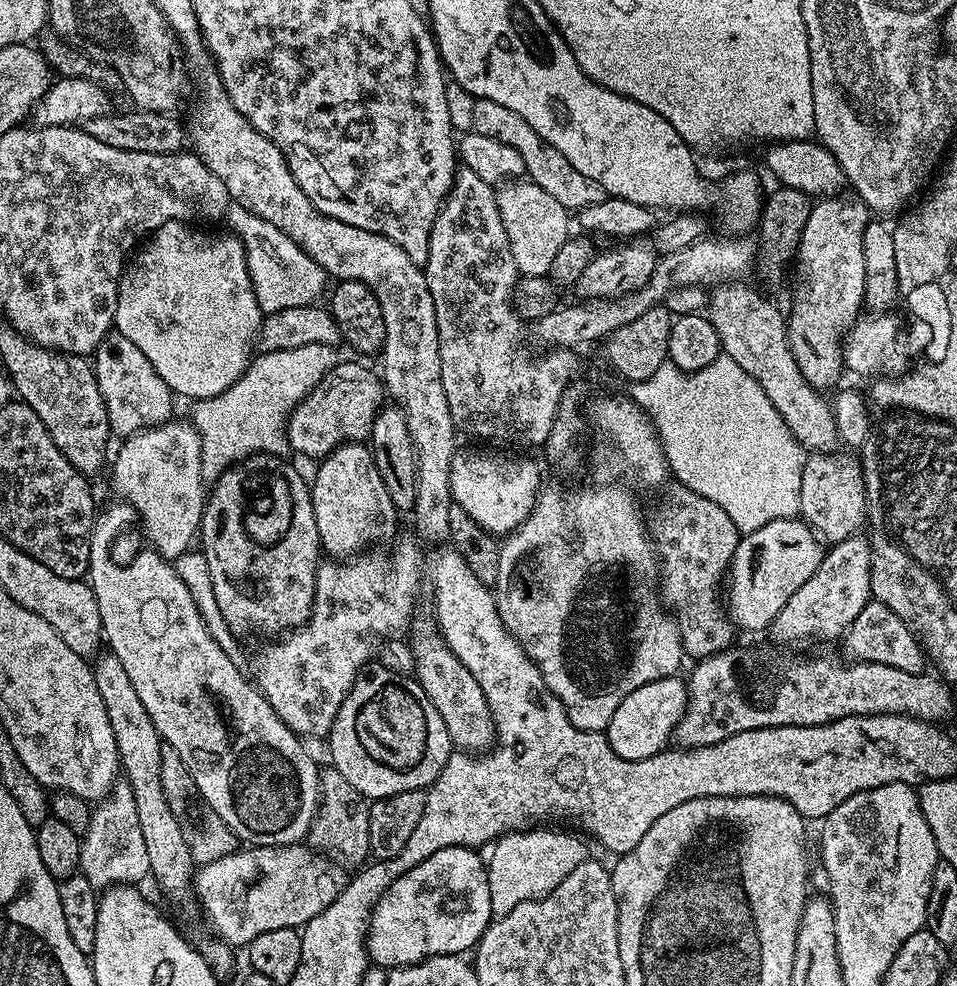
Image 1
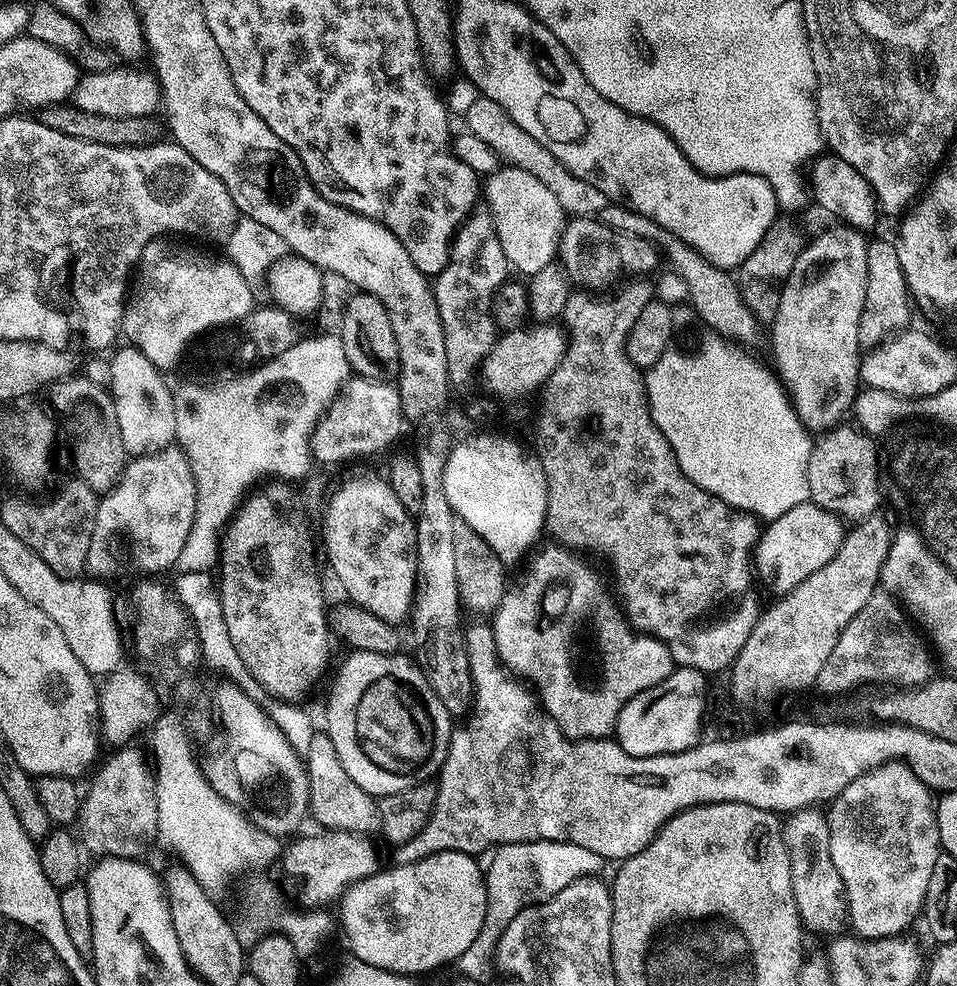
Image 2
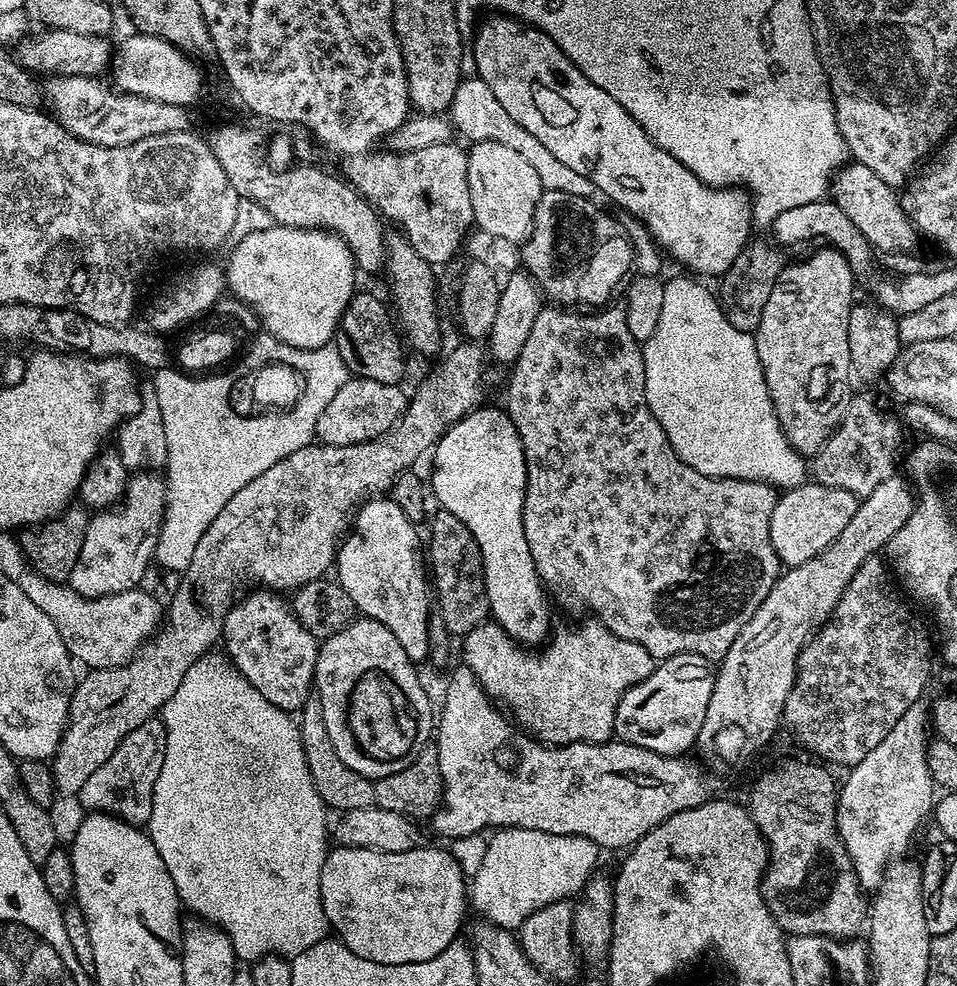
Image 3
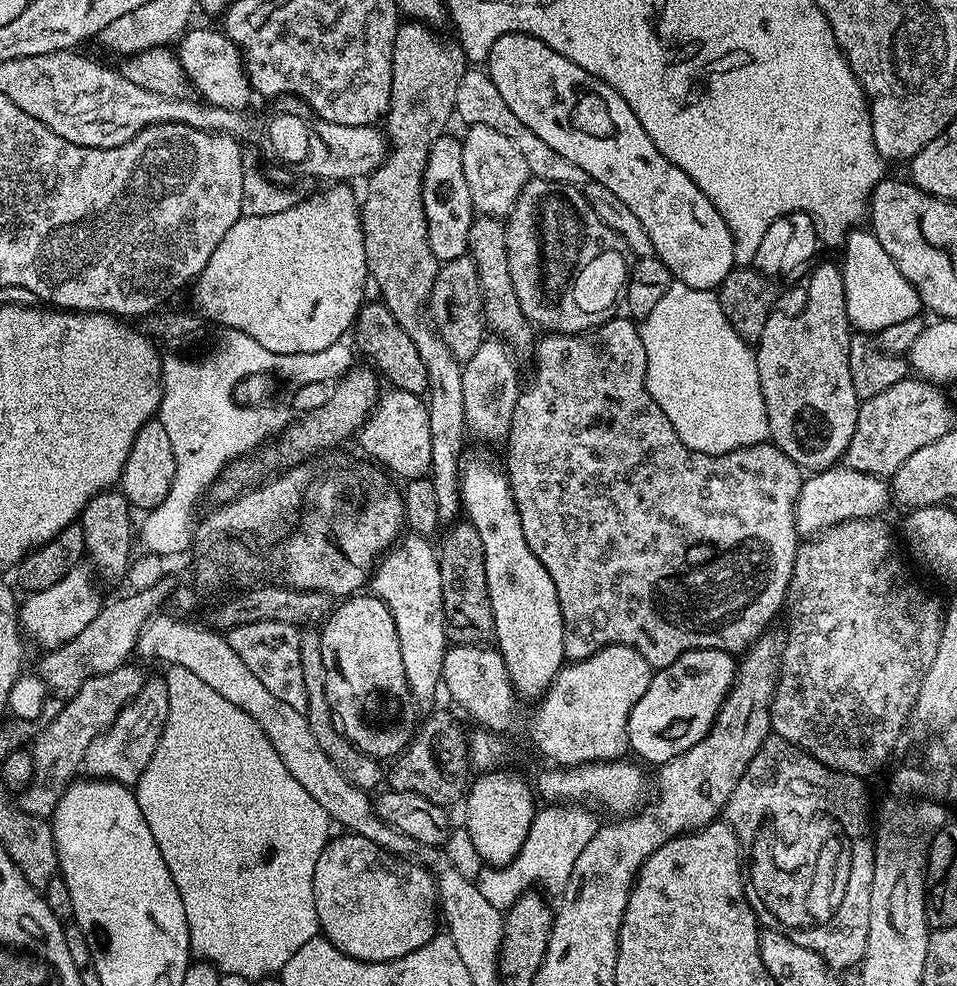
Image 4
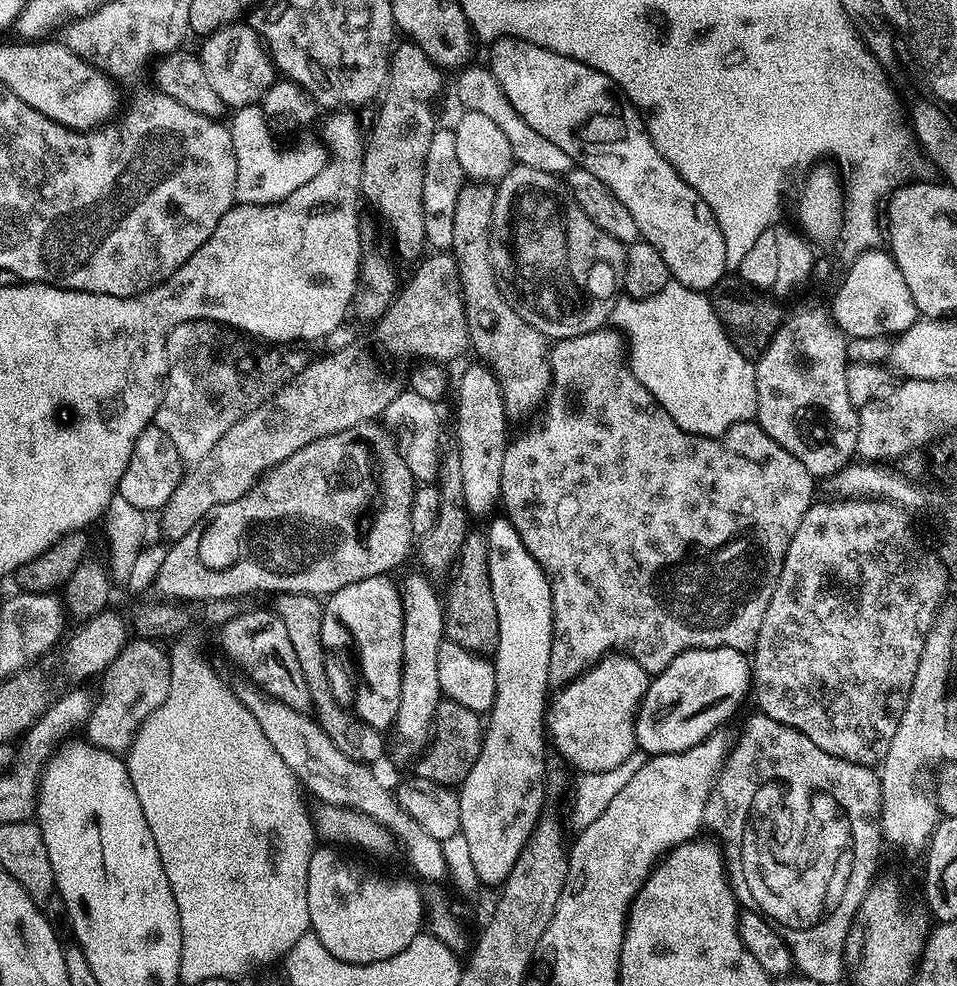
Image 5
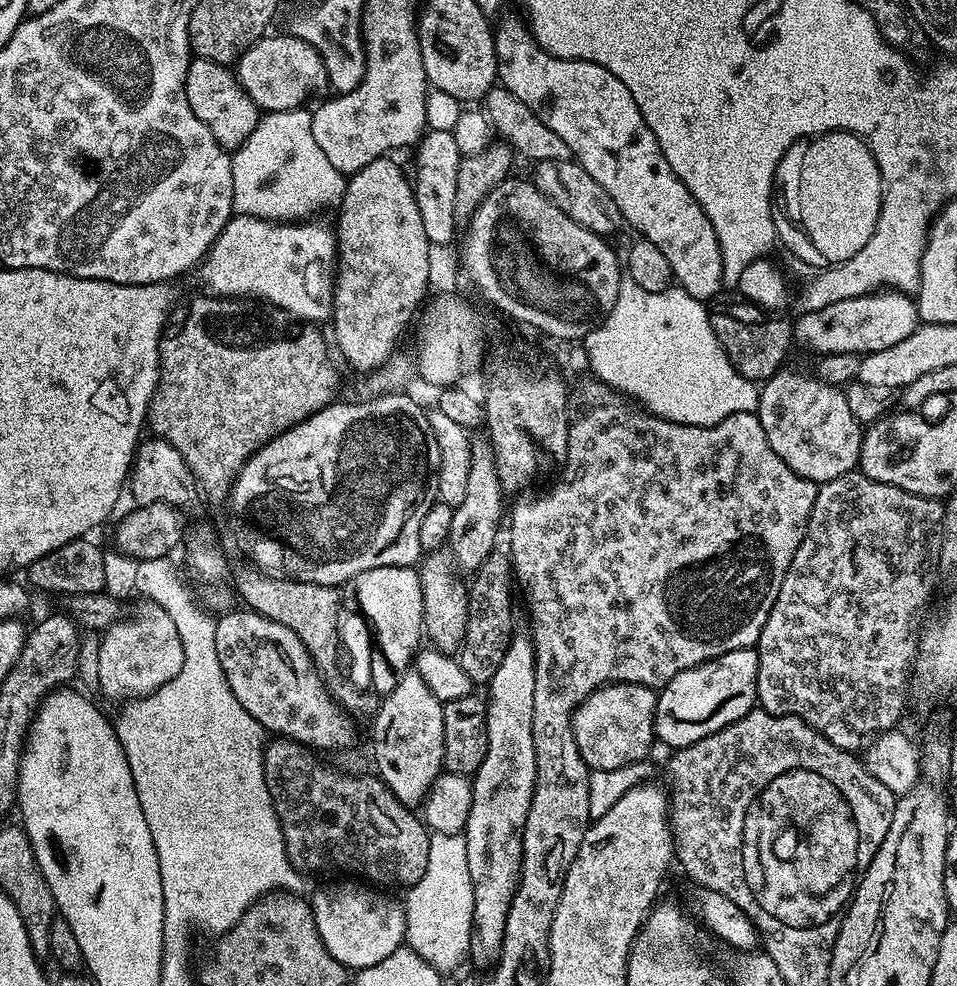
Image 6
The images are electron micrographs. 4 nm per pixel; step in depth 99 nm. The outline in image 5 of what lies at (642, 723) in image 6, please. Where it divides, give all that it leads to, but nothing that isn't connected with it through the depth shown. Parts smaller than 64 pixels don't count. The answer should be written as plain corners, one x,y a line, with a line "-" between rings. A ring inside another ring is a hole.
609,654
596,663
593,668
583,672
577,680
570,681
555,693
550,707
546,712
546,730
550,740
556,743
556,748
577,768
577,773
613,770
632,751
638,748
636,742
636,714
650,683
650,673
642,670
638,662
623,654

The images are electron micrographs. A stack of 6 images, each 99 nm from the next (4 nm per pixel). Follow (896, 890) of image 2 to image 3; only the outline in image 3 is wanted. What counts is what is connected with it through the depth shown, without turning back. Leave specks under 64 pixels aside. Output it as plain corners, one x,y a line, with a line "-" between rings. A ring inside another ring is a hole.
920,699
914,702
914,706
910,706
910,710
906,710
906,714
902,714
902,718
898,718
898,722
894,722
894,730
890,730
890,734
886,734
886,738
882,738
882,742
878,742
878,746
874,746
874,750
870,750
870,754
866,754
866,758
862,758
862,762
858,762
855,768
847,773
848,781
841,783
838,788
838,799
836,801
836,831
840,833
840,840
846,846
848,856
852,860
852,869
856,872
856,879
860,881
861,889
875,890
880,887
880,883
884,881
884,871
888,869
888,865
893,860
899,860
909,855
908,847
912,844
912,839
920,832
920,827
924,824
924,819
931,817
934,812
934,785
932,783
932,775
928,769
928,746
930,743
930,704
927,699

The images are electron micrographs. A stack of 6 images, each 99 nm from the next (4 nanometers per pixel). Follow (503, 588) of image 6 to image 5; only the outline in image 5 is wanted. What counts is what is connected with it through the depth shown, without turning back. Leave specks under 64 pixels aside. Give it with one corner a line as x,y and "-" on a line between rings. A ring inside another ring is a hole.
476,530
469,531
468,537
464,540
464,545
460,551
460,559
454,565
454,573
452,578
452,586
448,590
448,598
443,601
444,605
444,635
449,640
453,640
458,646
462,646
465,650
473,654
488,654
493,651
498,642
498,610
494,610
494,594
490,590
490,570
488,569
488,538
483,531
476,532

